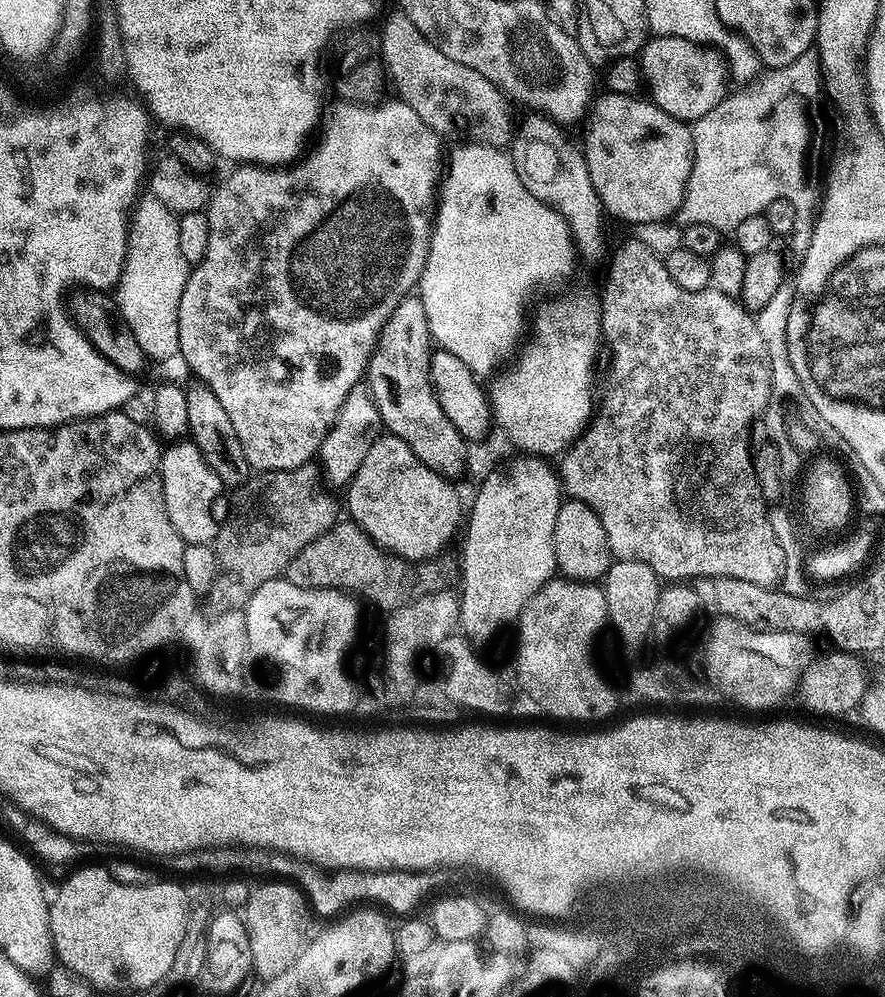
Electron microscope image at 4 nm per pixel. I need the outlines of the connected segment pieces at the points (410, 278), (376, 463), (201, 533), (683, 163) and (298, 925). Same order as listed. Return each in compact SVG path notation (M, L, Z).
M392 98L385 104L381 102L369 102L367 104L356 104L353 100L333 99L333 104L323 109L322 115L318 121L318 132L321 132L320 141L309 147L295 162L289 163L287 166L265 166L263 164L240 164L220 185L215 185L214 191L211 193L206 215L208 225L210 226L210 242L206 242L206 254L202 258L200 264L195 265L189 271L188 281L182 290L182 302L178 302L178 346L180 347L179 359L185 360L192 367L192 372L197 381L206 386L210 386L210 390L214 390L214 395L218 397L218 402L222 402L222 406L226 409L226 415L230 417L230 423L234 425L234 430L238 433L238 442L242 442L242 450L246 454L246 462L249 469L261 472L289 472L295 468L303 468L309 463L308 460L317 455L320 451L320 443L323 442L326 434L330 430L330 426L336 421L338 410L342 406L342 402L346 402L346 398L350 394L352 388L357 387L361 383L362 377L365 375L368 367L368 359L372 357L372 352L376 348L376 340L380 336L380 327L388 320L391 314L394 301L404 292L404 288L415 289L420 279L420 271L424 269L424 259L428 257L428 238L430 235L430 209L434 204L434 193L438 188L438 179L442 174L442 163L440 164L440 140L441 137L433 132L430 126L426 126L426 122L422 122L422 118L418 118L418 114L414 114L414 110L410 110L410 106L405 104L399 98Z
M391 434L377 435L376 441L370 446L370 450L366 450L366 458L362 458L362 466L358 466L358 470L354 474L352 481L346 485L346 493L348 492L348 512L351 523L357 524L359 528L377 545L384 549L385 552L400 557L401 560L409 562L428 562L431 556L436 556L448 543L452 540L452 535L456 532L456 527L461 527L462 516L460 520L460 496L456 493L456 488L451 479L447 476L440 476L434 470L430 470L430 466L426 466L414 454L414 450L410 450L410 446L402 438Z
M180 438L163 449L160 454L160 477L162 478L162 494L166 498L166 514L170 514L170 522L174 530L183 538L185 544L212 544L218 531L218 520L212 517L212 507L220 496L222 485L218 474L210 470L206 458L202 458L202 450L192 443L191 439Z
M605 91L604 96L597 95L594 103L588 108L586 112L587 119L592 119L592 125L588 128L588 137L582 143L582 151L584 154L584 161L588 167L590 174L590 182L594 182L594 190L600 199L601 209L609 217L617 216L620 220L625 220L628 224L656 224L659 220L675 217L676 211L680 209L683 194L686 192L686 182L690 178L692 166L692 129L687 123L678 118L674 118L670 114L666 114L666 110L662 110L658 105L652 103L651 99L643 98L639 100L639 95L633 94L627 96L626 94L618 94L617 92Z
M272 882L276 884L260 884L251 889L249 898L242 907L246 936L249 938L250 954L252 955L252 971L256 976L260 975L261 981L272 980L282 974L284 970L290 970L290 966L300 956L306 947L304 935L308 932L308 916L310 917L310 905L301 889L292 882Z

